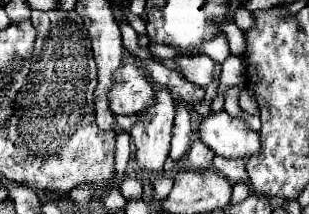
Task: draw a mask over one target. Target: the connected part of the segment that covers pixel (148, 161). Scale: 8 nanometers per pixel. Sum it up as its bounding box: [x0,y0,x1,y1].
[130,91,174,173]

